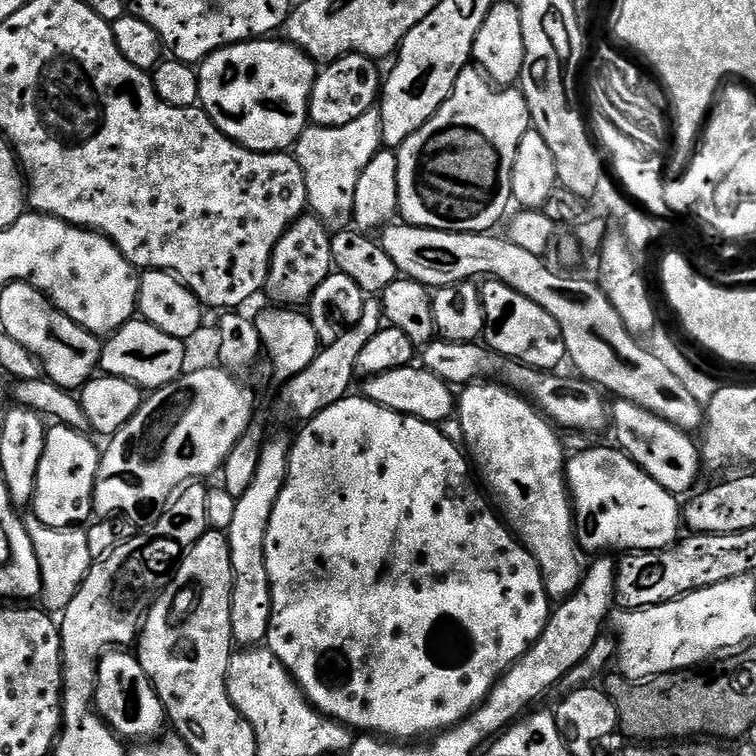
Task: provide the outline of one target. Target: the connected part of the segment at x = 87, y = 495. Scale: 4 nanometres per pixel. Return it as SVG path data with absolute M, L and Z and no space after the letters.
M59 422L47 429L42 462L38 462L36 497L32 499L30 508L48 527L63 529L84 526L93 519L92 495L102 452L99 447L96 449L91 438L91 435Z

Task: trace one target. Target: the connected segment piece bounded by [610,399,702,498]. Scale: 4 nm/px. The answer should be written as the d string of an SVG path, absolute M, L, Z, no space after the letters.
M617 399L615 403L610 408L610 428L616 431L615 443L643 472L650 474L658 486L673 496L680 498L683 492L691 493L697 487L696 479L702 473L697 441L670 421L654 415L650 410L642 410L642 406L634 402Z

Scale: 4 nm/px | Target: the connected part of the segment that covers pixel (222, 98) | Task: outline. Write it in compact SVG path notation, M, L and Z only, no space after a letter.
M257 38L255 40L246 40L242 44L231 44L225 48L219 48L216 52L211 52L208 57L200 61L198 65L198 75L200 77L200 103L199 107L212 121L230 137L231 140L250 149L251 152L283 152L291 149L296 143L296 139L304 133L304 129L309 127L308 107L310 106L310 94L312 87L318 75L317 61L311 60L302 49L295 48L283 38Z

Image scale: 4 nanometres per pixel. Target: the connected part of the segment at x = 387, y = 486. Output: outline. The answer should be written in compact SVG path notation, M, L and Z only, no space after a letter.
M349 394L319 412L301 428L304 429L300 437L294 440L288 453L288 477L282 486L282 494L278 494L278 502L274 502L274 514L270 514L264 543L266 570L272 587L272 617L266 641L268 651L283 662L313 708L337 724L400 742L415 741L412 740L415 736L431 737L454 727L491 694L501 676L521 660L546 630L554 608L536 559L516 539L509 525L492 513L491 506L472 481L473 469L465 453L461 449L460 453L455 442L447 440L437 425L404 416L364 399L363 395Z

